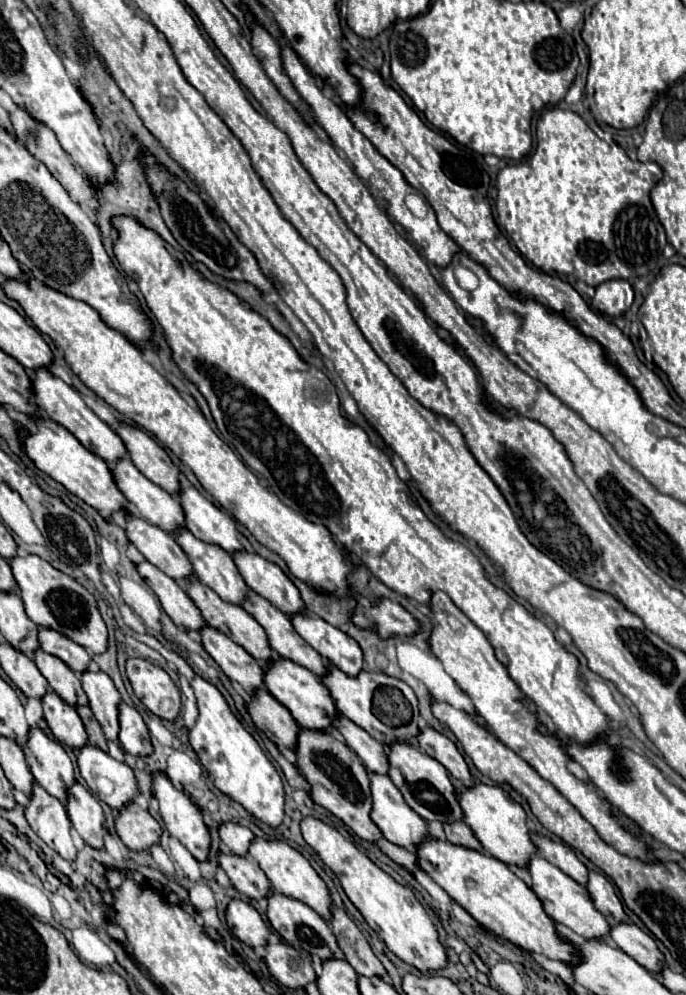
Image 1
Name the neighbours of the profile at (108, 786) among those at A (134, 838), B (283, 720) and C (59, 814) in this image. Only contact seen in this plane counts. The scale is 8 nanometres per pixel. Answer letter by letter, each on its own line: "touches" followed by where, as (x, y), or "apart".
A: touches (125, 805)
B: apart
C: apart

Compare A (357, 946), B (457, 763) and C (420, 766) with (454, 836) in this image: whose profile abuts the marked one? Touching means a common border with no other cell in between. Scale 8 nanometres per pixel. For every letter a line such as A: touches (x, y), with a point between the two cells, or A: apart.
A: apart
B: apart
C: touches (452, 822)

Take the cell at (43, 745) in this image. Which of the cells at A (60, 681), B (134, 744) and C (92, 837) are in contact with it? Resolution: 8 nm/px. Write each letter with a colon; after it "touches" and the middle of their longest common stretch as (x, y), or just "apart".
A: apart
B: apart
C: touches (68, 792)

